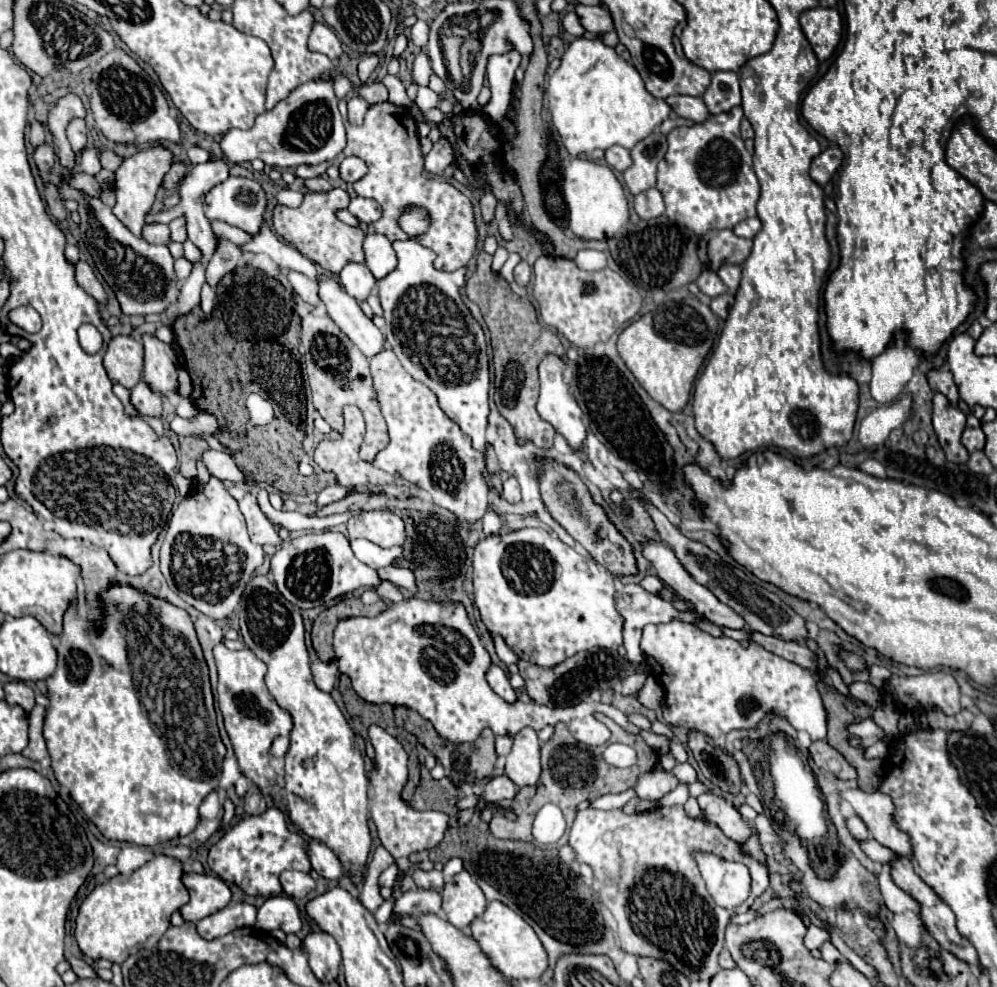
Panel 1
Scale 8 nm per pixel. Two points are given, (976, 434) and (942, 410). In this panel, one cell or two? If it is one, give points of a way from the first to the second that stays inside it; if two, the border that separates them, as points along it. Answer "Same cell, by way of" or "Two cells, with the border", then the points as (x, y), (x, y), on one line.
Two cells, with the border (966, 428), (966, 430), (963, 432), (961, 442), (970, 453)

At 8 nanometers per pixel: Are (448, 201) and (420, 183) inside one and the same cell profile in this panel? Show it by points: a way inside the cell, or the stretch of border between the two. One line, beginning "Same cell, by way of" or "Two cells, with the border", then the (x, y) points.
Same cell, by way of (447, 207), (426, 203)

